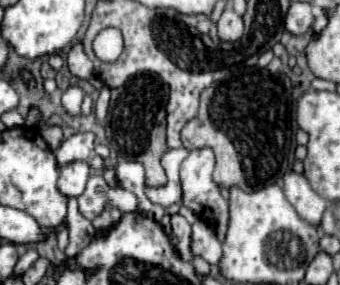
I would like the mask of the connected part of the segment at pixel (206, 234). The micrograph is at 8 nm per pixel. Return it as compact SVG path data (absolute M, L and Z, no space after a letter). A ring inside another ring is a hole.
M192 224L192 252L204 258L208 264L220 262L222 246L216 234L206 224Z

